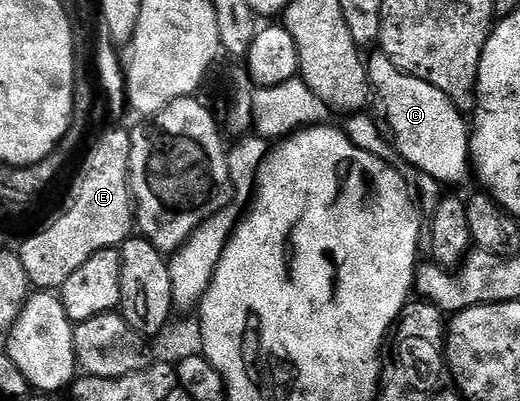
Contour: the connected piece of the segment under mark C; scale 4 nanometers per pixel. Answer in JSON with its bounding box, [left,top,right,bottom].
[366,51,473,186]

